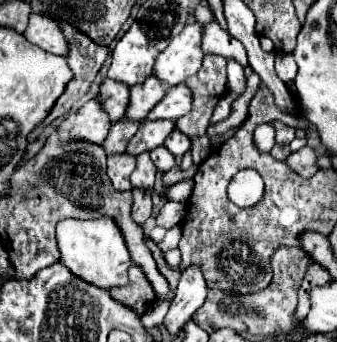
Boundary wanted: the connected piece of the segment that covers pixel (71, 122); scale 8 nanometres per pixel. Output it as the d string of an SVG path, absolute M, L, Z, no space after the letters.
M90 100L86 102L76 114L70 114L66 120L60 122L58 134L60 140L84 140L84 142L98 142L102 144L108 136L110 120L108 114L100 108L100 102Z

